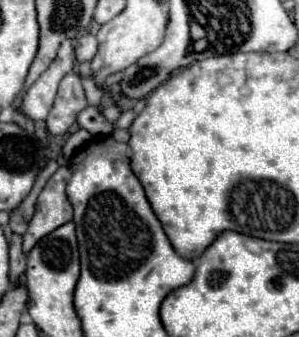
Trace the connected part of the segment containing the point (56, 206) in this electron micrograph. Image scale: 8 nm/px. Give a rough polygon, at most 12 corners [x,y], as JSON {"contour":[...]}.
{"contour":[[59,166],[37,198],[23,234],[27,254],[43,236],[73,220],[65,194],[71,178]]}

